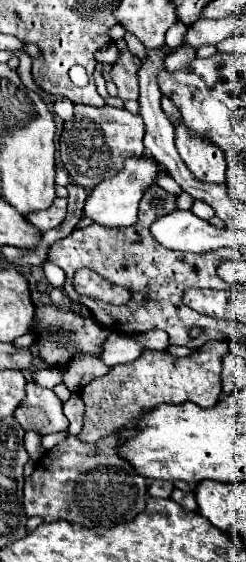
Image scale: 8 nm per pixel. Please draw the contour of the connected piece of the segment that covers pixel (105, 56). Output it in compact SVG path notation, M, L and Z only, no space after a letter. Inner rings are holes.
M107 44L103 50L99 50L97 54L95 54L95 58L99 60L99 62L103 62L103 64L107 64L107 66L111 66L111 64L115 64L115 60L117 60L117 56L119 56L119 50L117 50L117 46L115 44Z

